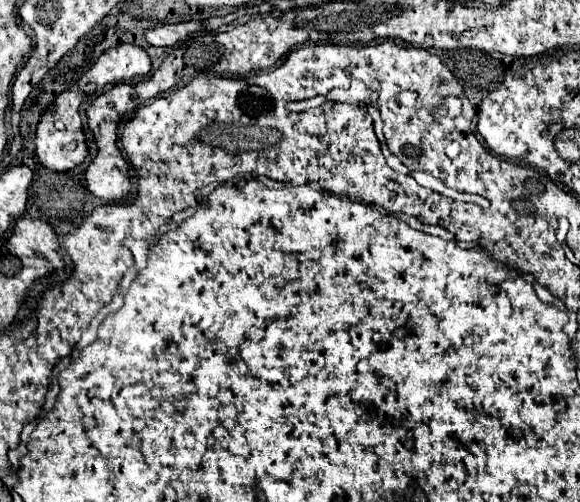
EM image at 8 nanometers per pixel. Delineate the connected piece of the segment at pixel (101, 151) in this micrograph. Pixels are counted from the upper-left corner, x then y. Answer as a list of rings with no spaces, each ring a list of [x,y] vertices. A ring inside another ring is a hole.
[[[99,96],[87,108],[87,118],[89,118],[89,128],[97,140],[97,156],[87,168],[87,188],[91,194],[95,194],[107,202],[113,202],[113,204],[125,202],[129,192],[131,192],[131,174],[129,174],[131,166],[129,166],[129,160],[123,158],[121,150],[117,148],[117,126],[121,122],[121,116],[111,118],[109,122],[101,122],[101,96]]]

